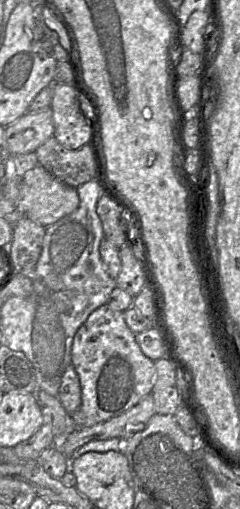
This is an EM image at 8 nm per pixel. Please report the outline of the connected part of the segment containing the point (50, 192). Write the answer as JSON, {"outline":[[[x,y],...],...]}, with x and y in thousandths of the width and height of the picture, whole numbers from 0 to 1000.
{"outline":[[[167,322],[117,334],[83,352],[79,407],[67,413],[88,413],[154,440],[196,446],[300,418],[325,405],[321,371],[242,354]]]}

